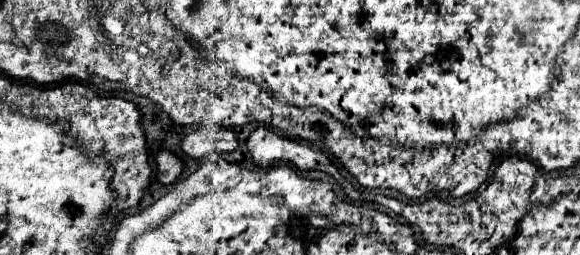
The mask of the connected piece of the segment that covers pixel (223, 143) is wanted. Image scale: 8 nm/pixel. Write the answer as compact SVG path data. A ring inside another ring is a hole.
M204 126L190 132L182 140L182 152L194 160L206 158L214 152L232 152L236 148L236 136L222 126Z

